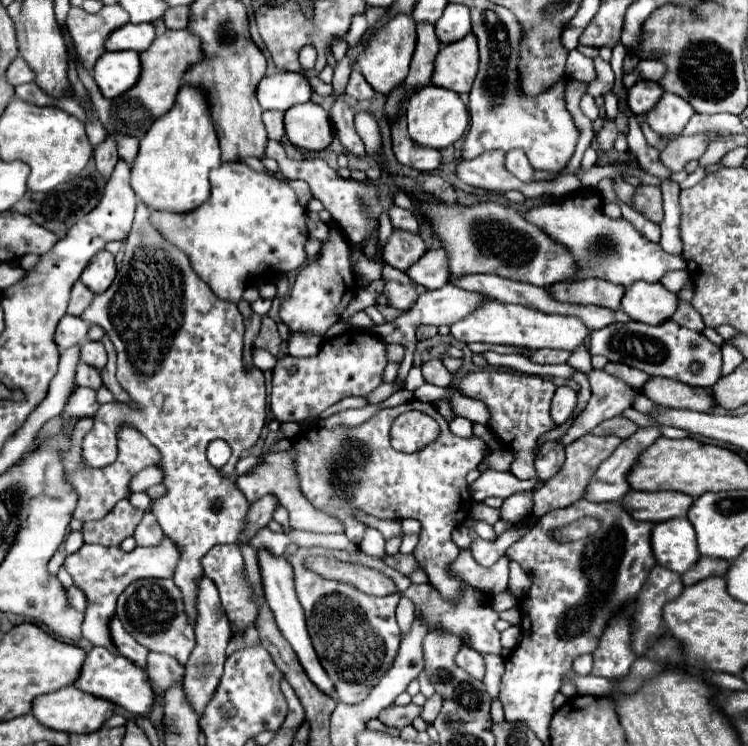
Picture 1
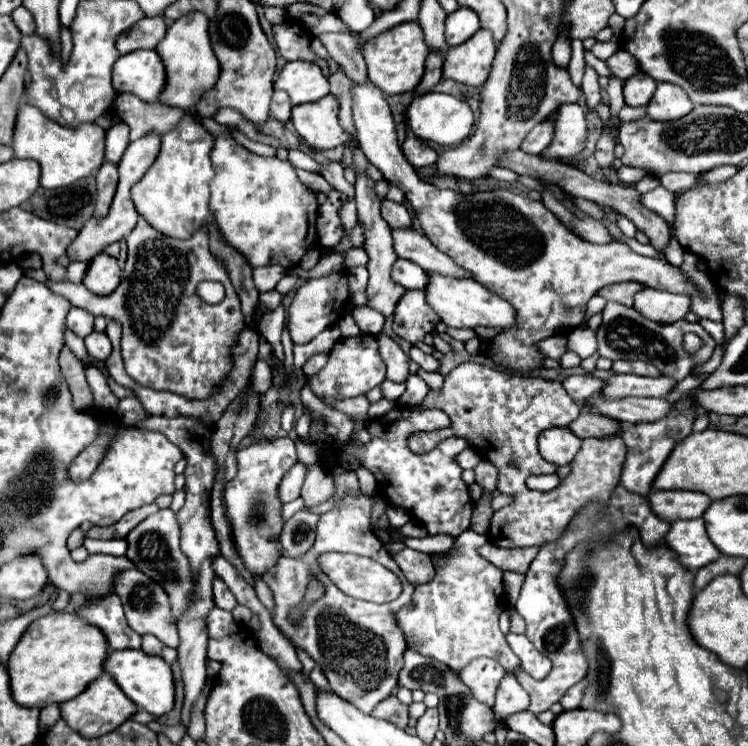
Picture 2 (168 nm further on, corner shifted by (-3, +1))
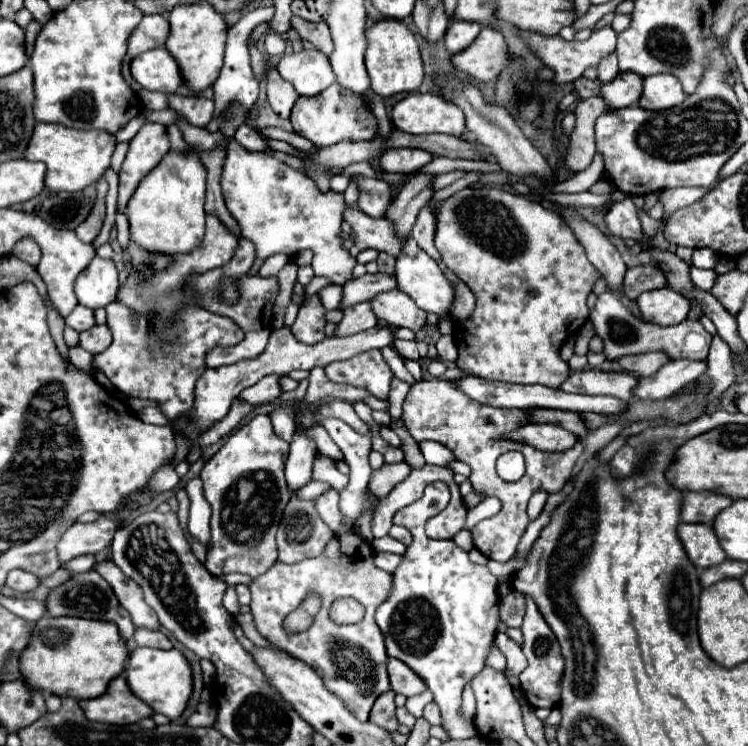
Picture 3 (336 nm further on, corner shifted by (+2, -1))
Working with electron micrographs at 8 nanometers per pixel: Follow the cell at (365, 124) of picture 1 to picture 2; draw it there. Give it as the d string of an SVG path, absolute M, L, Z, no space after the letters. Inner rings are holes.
M368 80L362 84L352 82L352 118L360 150L386 180L394 182L406 194L420 220L422 232L432 244L454 258L454 262L468 270L486 290L500 294L500 298L516 306L516 330L500 330L488 344L492 352L490 358L496 364L516 372L542 368L544 354L536 344L556 334L560 326L564 326L566 332L570 326L574 330L586 316L588 300L608 284L634 280L672 294L698 294L698 286L678 266L660 258L640 256L624 242L602 246L584 242L538 200L514 194L506 188L462 194L422 182L400 150L394 118L382 90Z

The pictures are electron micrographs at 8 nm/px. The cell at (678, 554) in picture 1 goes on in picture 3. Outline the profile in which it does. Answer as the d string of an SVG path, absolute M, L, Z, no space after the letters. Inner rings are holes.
M679 524L677 534L689 556L689 560L699 568L715 566L725 560L725 552L719 546L719 540L711 526L705 524Z

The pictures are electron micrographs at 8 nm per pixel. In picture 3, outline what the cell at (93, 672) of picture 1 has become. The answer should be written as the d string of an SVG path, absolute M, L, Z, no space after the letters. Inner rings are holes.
M135 648L135 650L131 650L127 666L125 666L125 680L131 688L131 692L139 700L143 700L155 712L165 714L171 720L181 716L181 712L187 706L189 694L191 694L191 668L189 668L185 656L175 648L171 648L167 652L155 650L155 648Z

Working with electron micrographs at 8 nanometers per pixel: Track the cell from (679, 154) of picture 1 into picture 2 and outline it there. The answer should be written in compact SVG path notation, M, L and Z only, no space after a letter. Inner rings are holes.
M622 166L620 170L618 170L618 178L620 178L620 182L622 184L630 184L630 186L634 186L640 178L644 178L646 176L646 172L644 170L638 170L638 168L632 168L632 166Z

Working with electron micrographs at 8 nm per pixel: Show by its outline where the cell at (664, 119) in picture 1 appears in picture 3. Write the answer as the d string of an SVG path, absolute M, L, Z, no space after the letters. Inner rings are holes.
M647 76L639 106L645 110L669 110L685 100L685 92L673 76Z

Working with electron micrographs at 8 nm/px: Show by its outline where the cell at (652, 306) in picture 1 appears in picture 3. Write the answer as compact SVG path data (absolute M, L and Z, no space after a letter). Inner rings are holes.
M669 286L643 292L635 302L643 320L659 326L683 322L689 312L689 300L683 298L679 292L671 290Z

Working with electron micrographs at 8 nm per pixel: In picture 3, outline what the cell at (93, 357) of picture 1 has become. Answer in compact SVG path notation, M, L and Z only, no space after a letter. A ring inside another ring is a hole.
M95 326L87 332L81 334L81 348L95 354L101 354L103 350L107 350L111 346L111 332L107 326Z

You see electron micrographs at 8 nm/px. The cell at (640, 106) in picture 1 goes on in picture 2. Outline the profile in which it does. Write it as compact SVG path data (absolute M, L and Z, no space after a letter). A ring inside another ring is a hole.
M634 74L624 82L624 102L628 106L646 106L656 90L656 82L648 74Z

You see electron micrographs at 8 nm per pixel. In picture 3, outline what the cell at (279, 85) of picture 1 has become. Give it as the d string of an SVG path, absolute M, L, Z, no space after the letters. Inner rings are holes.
M319 50L285 54L277 64L277 72L283 80L293 84L299 96L317 96L335 82L329 60Z

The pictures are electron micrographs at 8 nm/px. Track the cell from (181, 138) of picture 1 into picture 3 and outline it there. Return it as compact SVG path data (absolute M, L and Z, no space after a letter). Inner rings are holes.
M169 150L167 156L139 182L127 204L131 238L153 252L191 252L205 232L205 180L207 168L197 152Z

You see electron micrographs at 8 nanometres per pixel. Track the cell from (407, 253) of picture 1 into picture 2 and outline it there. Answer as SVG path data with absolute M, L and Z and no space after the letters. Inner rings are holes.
M382 200L380 212L382 212L382 218L388 222L390 228L410 228L412 226L410 214L408 214L408 210L406 210L404 204Z

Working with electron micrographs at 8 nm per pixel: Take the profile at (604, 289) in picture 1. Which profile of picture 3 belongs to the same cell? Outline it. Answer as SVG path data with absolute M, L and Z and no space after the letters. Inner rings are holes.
M635 266L635 268L627 270L623 286L619 290L615 290L615 292L635 300L641 292L655 290L655 288L661 288L665 284L667 284L665 276L657 266Z

